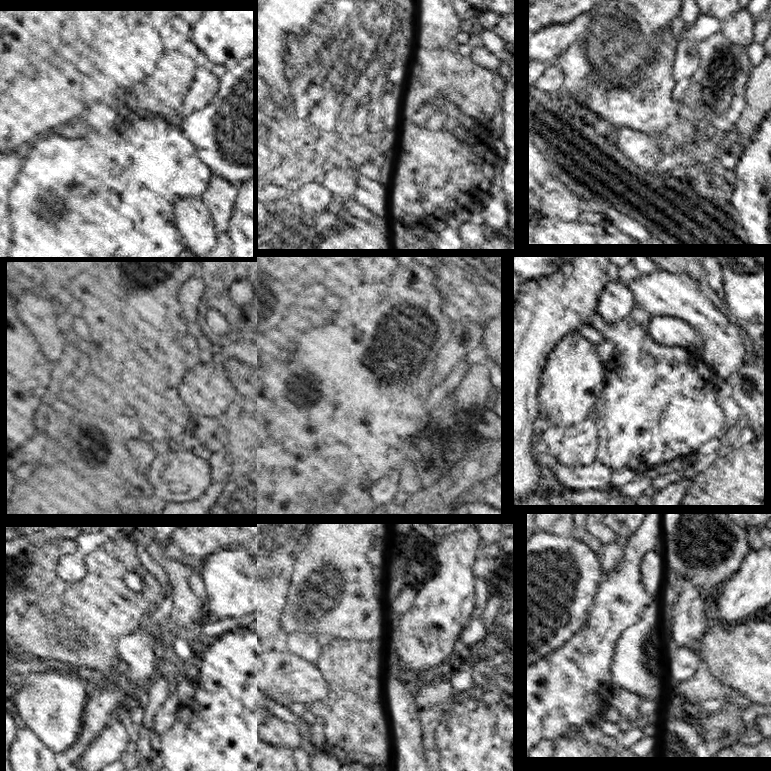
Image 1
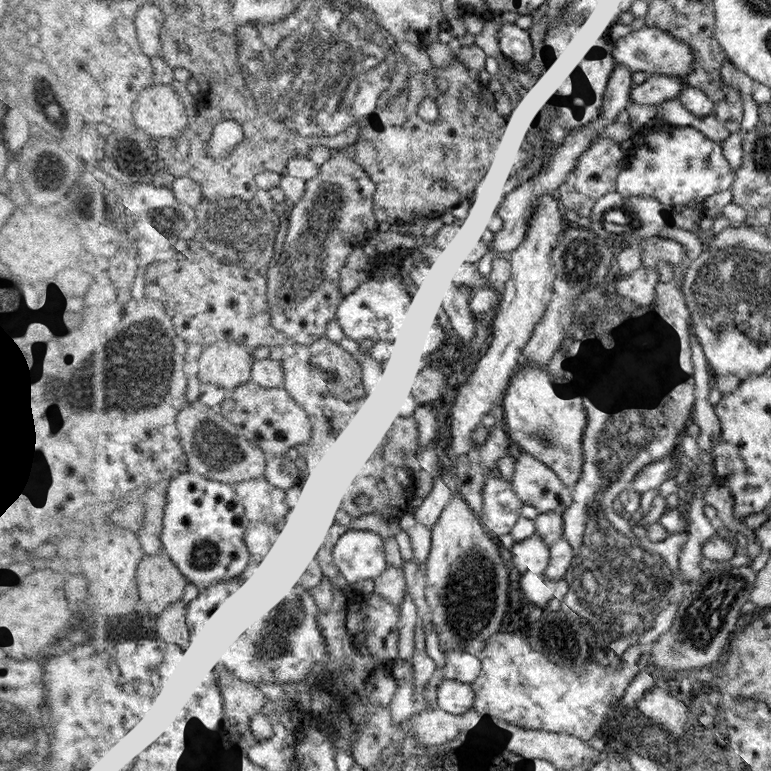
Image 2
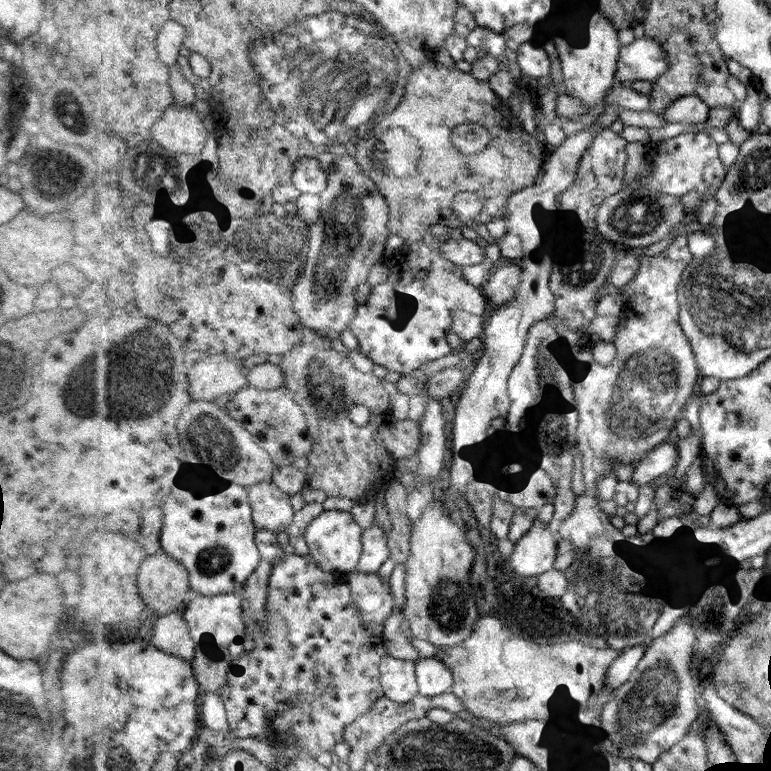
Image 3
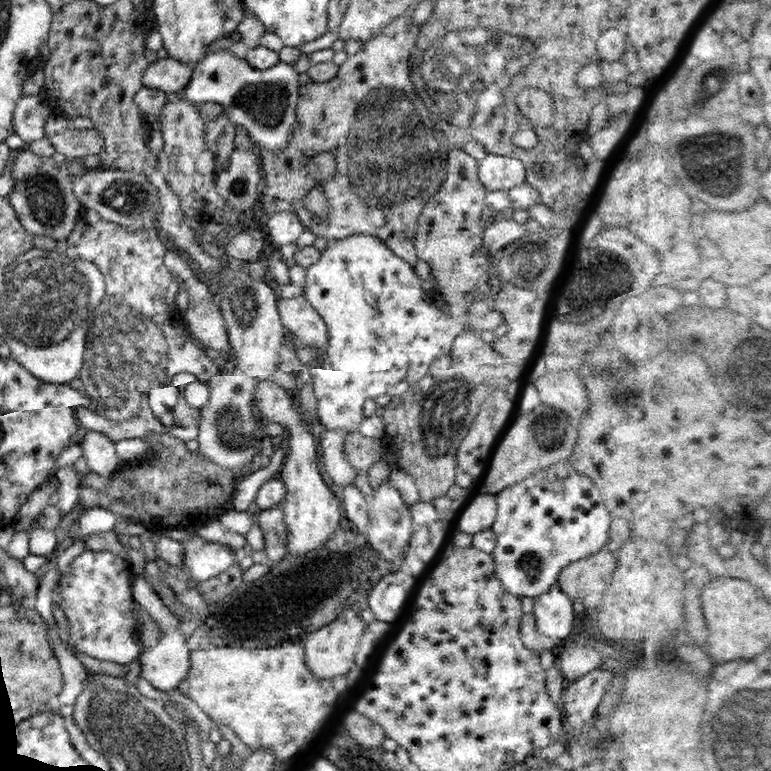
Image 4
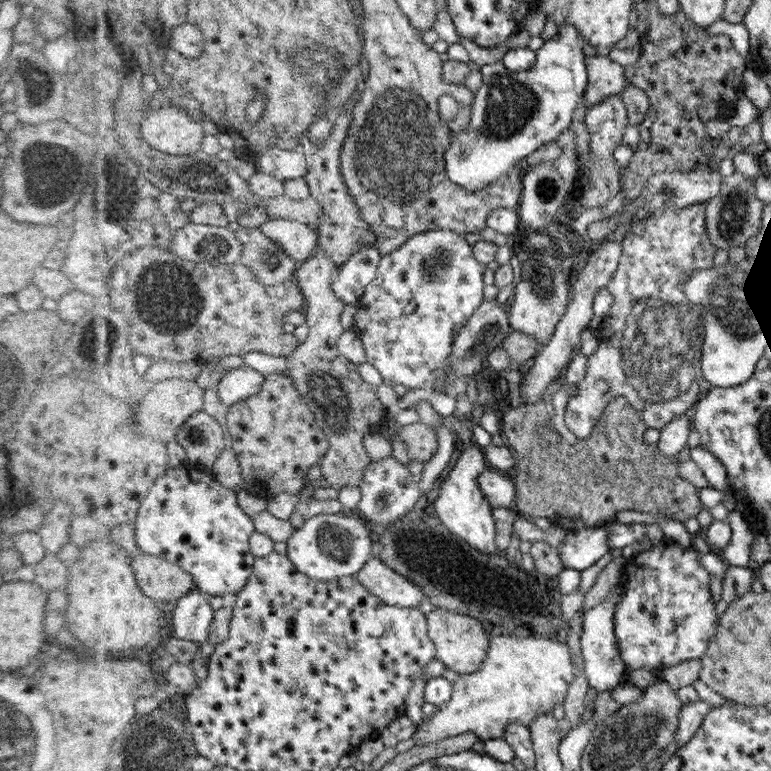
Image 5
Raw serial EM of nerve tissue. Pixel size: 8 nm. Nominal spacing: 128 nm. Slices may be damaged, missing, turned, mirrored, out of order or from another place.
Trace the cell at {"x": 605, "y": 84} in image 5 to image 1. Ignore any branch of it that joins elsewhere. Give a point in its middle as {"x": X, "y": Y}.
{"x": 662, "y": 293}

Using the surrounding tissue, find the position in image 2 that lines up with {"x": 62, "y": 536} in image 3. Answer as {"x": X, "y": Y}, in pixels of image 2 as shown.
{"x": 59, "y": 536}

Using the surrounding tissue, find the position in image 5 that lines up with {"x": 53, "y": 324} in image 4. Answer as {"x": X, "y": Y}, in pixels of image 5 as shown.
{"x": 729, "y": 325}

